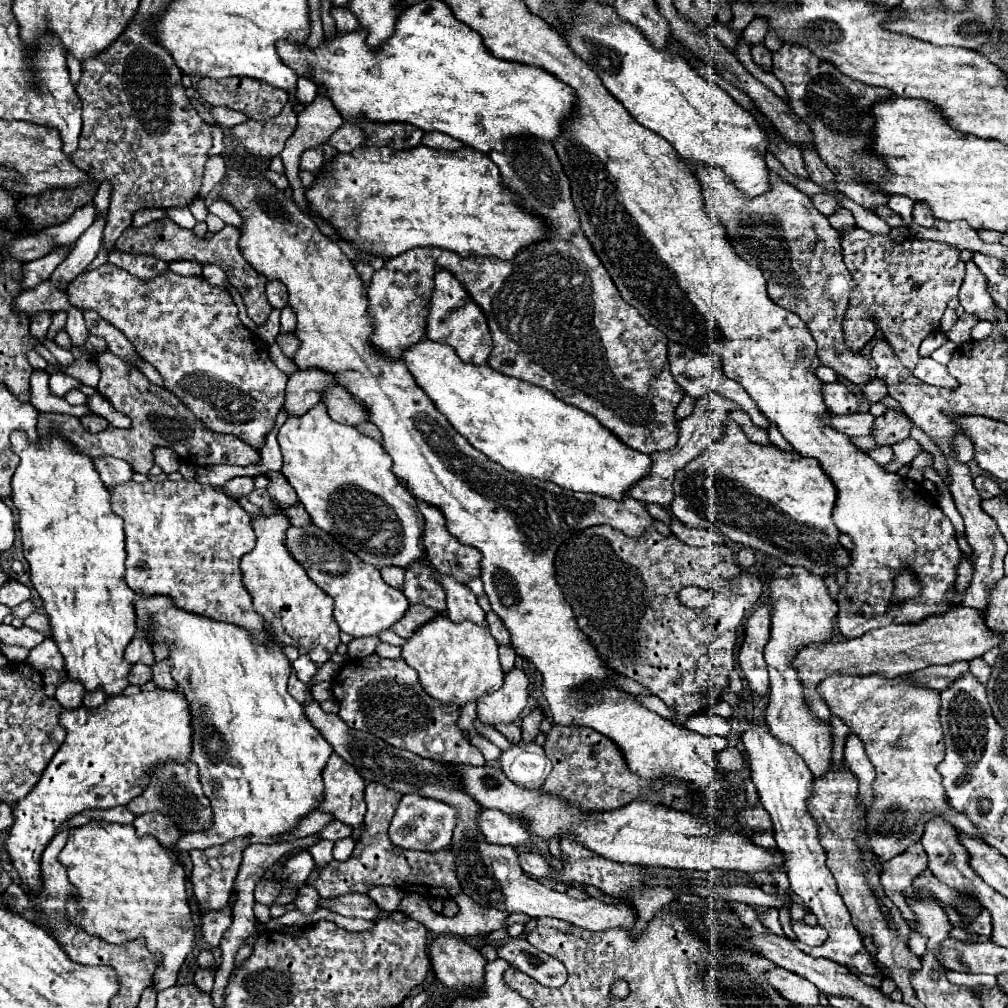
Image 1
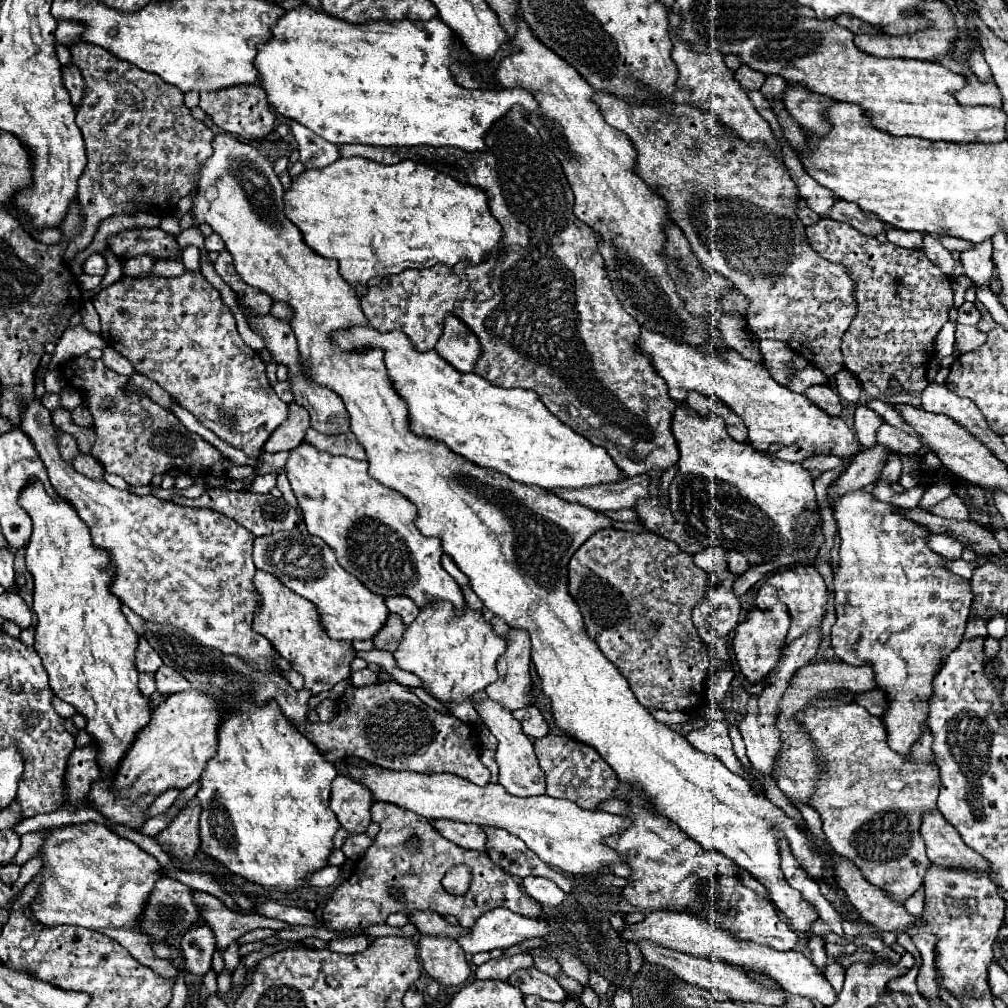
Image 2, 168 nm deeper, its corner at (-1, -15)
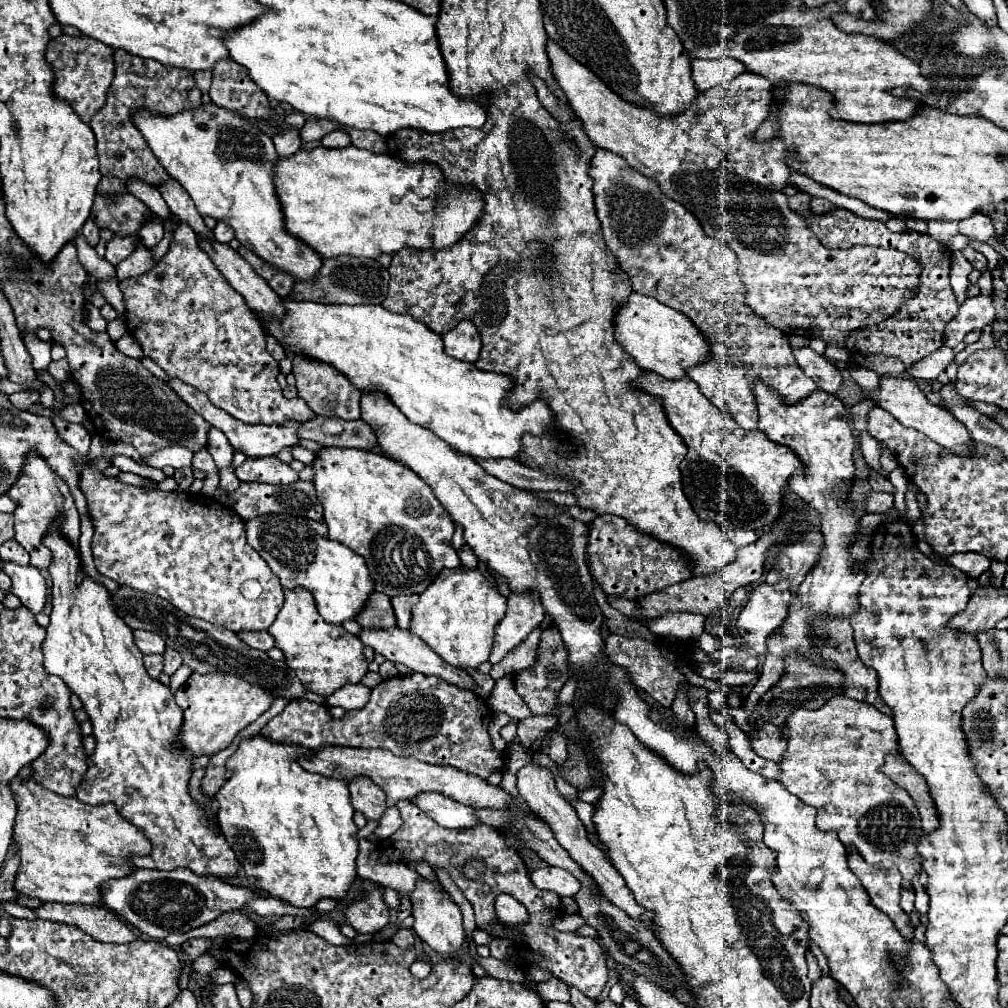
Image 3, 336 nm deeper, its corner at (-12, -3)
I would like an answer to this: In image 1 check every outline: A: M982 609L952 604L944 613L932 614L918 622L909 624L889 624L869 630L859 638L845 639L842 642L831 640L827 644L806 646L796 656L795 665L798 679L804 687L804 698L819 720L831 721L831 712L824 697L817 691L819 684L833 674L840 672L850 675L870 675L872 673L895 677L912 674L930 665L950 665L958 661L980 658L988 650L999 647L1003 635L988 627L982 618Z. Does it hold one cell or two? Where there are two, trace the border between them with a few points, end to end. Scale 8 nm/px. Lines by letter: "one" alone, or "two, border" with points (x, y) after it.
A: one

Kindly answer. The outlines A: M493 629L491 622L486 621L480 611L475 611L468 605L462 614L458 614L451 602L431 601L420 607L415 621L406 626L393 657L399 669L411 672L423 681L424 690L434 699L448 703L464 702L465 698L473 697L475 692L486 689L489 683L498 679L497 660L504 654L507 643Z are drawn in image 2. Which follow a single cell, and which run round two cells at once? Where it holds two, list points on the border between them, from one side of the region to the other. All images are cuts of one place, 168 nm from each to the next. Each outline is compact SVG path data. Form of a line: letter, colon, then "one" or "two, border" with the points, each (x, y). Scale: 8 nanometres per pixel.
A: one

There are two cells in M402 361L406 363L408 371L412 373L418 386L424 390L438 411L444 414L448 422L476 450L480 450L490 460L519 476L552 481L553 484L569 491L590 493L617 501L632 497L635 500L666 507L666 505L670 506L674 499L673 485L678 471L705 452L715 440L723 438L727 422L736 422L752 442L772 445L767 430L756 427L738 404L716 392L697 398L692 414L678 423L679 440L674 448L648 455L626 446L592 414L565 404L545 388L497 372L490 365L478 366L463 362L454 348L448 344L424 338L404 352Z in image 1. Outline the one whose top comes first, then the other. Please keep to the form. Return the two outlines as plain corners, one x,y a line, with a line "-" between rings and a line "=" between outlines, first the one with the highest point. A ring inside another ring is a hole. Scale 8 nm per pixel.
427,338
408,348
402,361
406,363
418,386
458,433
476,450
508,471
523,477
552,481
569,491
590,493
617,501
627,498
630,489
649,476
652,463
648,454
626,446
592,414
565,404
545,388
506,376
490,365
478,366
463,362
452,346
=
711,392
706,396
697,398
695,403
692,414
678,423
679,440
676,446
670,450
653,452
653,454
649,455
652,463
649,476
630,489
628,497
635,498
635,500
640,500
642,502
660,504
662,507
666,507
666,505
670,506
672,499
674,499
673,485
678,471
684,468
688,462
694,460
696,456
705,452
715,440
723,438
726,424
729,421
736,422
736,424
744,430
745,436
748,436
748,439
752,440
752,442
756,442
756,444
772,445
767,430
756,427
756,424
748,417
748,414
735,402
727,400
727,398
720,396
720,394
716,392

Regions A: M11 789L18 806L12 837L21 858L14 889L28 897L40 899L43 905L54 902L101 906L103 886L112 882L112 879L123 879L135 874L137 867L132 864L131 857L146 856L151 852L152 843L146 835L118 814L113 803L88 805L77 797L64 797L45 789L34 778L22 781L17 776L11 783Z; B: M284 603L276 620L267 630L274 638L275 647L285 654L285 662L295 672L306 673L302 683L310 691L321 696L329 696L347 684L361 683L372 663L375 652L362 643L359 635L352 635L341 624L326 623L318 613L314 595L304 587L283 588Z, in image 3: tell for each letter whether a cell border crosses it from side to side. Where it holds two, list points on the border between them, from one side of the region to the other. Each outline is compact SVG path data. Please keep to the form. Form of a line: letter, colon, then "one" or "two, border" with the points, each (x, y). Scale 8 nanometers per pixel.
A: one
B: one

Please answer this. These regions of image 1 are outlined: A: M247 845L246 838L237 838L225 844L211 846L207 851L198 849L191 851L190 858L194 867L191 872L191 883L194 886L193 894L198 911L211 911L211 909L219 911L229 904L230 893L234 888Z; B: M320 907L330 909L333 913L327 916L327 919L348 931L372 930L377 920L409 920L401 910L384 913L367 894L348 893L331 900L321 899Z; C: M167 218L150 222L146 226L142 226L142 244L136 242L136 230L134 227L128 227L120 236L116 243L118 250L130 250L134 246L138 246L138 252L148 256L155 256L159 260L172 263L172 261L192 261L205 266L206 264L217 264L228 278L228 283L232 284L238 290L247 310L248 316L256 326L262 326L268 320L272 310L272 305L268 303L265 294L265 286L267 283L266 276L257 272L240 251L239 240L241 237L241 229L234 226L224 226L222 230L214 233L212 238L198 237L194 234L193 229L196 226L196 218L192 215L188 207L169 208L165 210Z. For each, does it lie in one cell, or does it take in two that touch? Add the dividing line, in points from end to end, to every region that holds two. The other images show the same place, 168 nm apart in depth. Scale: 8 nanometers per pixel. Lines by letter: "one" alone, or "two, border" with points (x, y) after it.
A: one
B: two, border (333, 913), (369, 919), (374, 923)
C: two, border (167, 217), (181, 227), (192, 229)

